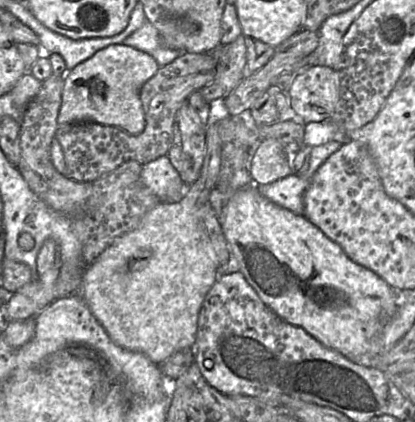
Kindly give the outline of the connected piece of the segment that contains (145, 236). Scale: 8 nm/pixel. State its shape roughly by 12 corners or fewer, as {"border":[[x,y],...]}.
{"border":[[200,176],[84,268],[112,341],[162,363],[193,347],[219,262]]}

